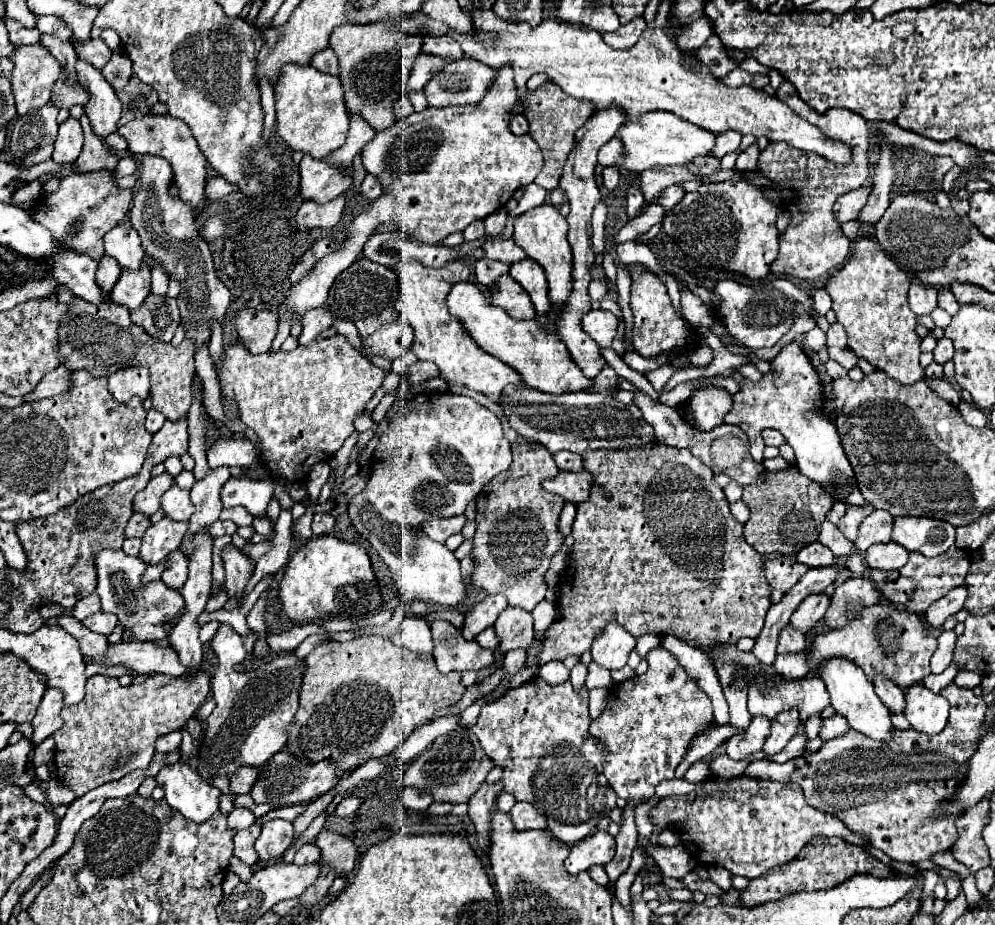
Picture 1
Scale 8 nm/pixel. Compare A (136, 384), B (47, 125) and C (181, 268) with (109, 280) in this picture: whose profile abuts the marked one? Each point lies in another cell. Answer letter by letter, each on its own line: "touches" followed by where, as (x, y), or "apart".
A: apart
B: apart
C: apart

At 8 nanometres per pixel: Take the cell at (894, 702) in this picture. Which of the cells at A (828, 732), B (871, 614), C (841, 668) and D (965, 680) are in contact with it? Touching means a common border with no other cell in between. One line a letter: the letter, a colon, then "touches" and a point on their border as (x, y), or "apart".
A: apart
B: touches (888, 680)
C: touches (881, 699)
D: apart

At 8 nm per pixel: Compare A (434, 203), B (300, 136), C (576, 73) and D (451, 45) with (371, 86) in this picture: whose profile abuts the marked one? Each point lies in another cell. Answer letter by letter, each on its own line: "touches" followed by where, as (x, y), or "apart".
A: touches (387, 127)
B: touches (343, 94)
C: touches (422, 26)
D: touches (421, 43)

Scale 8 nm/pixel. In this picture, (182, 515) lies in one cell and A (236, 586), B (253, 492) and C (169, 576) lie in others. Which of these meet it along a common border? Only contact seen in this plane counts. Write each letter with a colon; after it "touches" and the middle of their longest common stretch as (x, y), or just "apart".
A: apart
B: apart
C: apart

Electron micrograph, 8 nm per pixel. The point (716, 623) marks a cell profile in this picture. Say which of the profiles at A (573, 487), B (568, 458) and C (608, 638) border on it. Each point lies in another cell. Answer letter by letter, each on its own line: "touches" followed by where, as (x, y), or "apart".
A: touches (590, 488)
B: touches (583, 461)
C: touches (606, 628)

